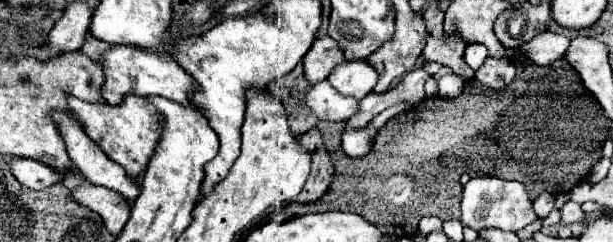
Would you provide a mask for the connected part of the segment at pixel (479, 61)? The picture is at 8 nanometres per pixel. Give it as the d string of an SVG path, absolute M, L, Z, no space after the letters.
M473 43L473 45L467 45L465 47L465 61L471 69L479 69L483 65L483 61L487 59L487 49L479 43Z

